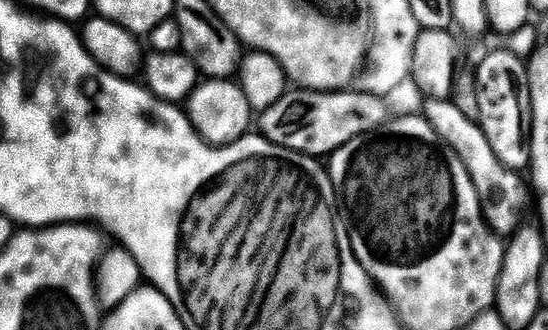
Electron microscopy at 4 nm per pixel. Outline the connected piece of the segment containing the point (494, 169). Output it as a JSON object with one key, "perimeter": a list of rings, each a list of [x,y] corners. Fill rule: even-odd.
{"perimeter":[[[430,99],[425,104],[424,118],[436,129],[436,133],[443,141],[454,150],[456,157],[460,157],[460,161],[464,161],[464,169],[468,169],[468,173],[472,177],[472,185],[476,185],[476,193],[480,197],[482,214],[486,216],[486,224],[499,237],[513,237],[517,235],[524,223],[522,222],[522,214],[526,211],[527,180],[525,183],[522,180],[523,176],[519,172],[508,169],[508,165],[504,165],[504,161],[500,161],[500,157],[496,157],[492,144],[488,142],[488,137],[484,137],[482,126],[464,117],[464,114],[460,113],[460,109],[450,99]]]}

